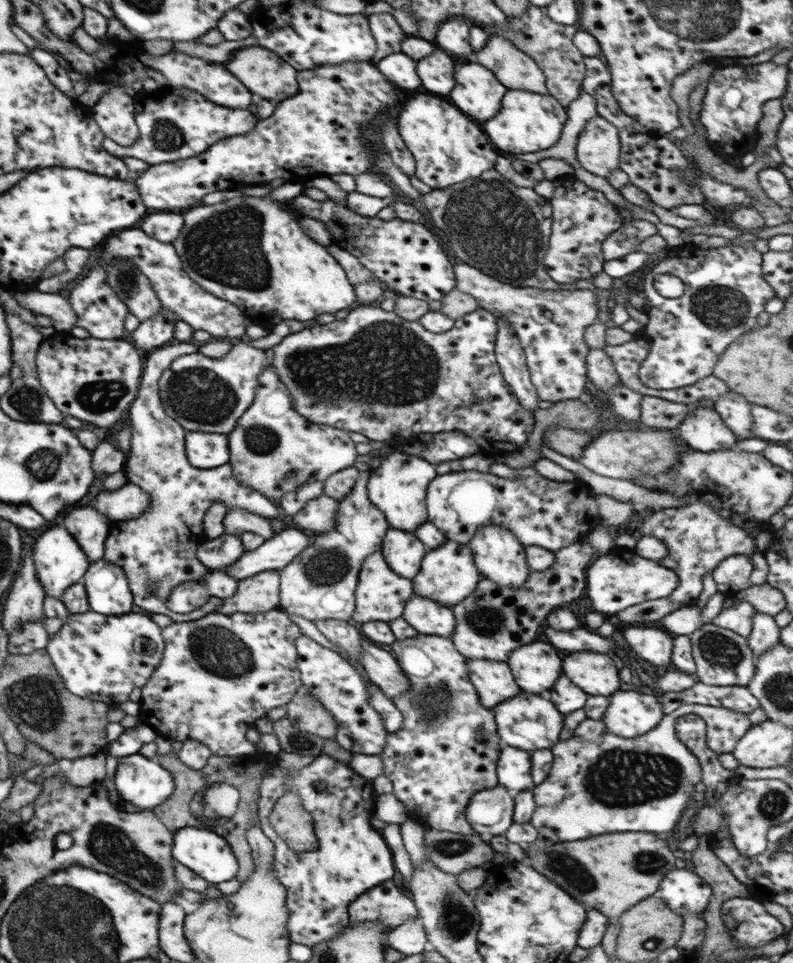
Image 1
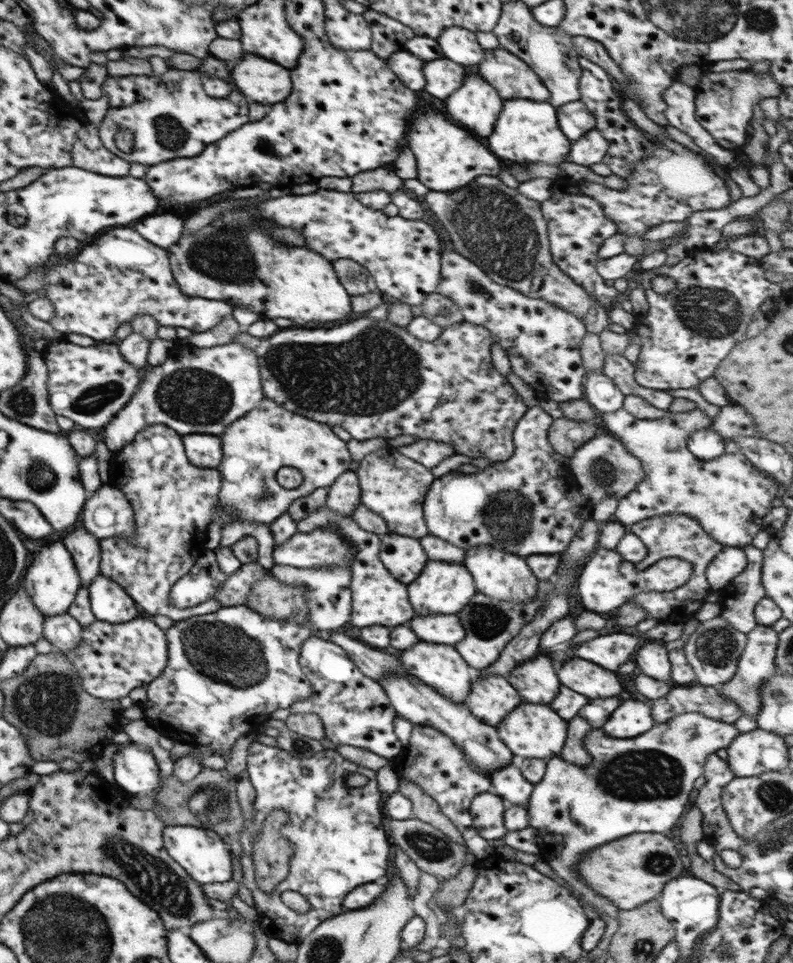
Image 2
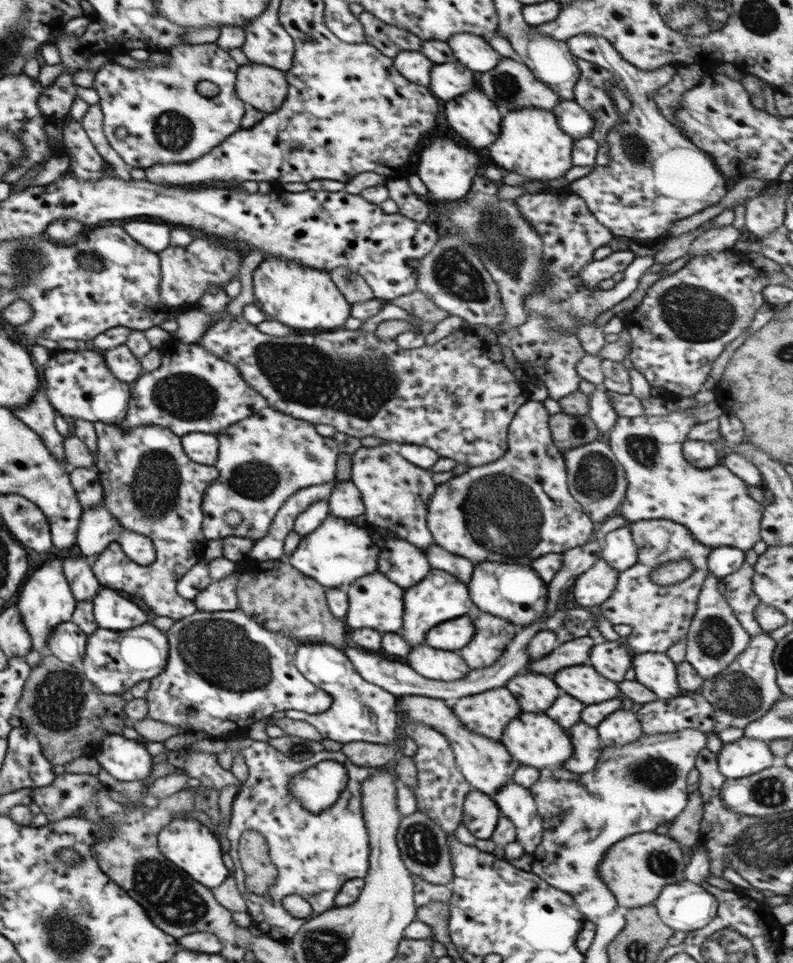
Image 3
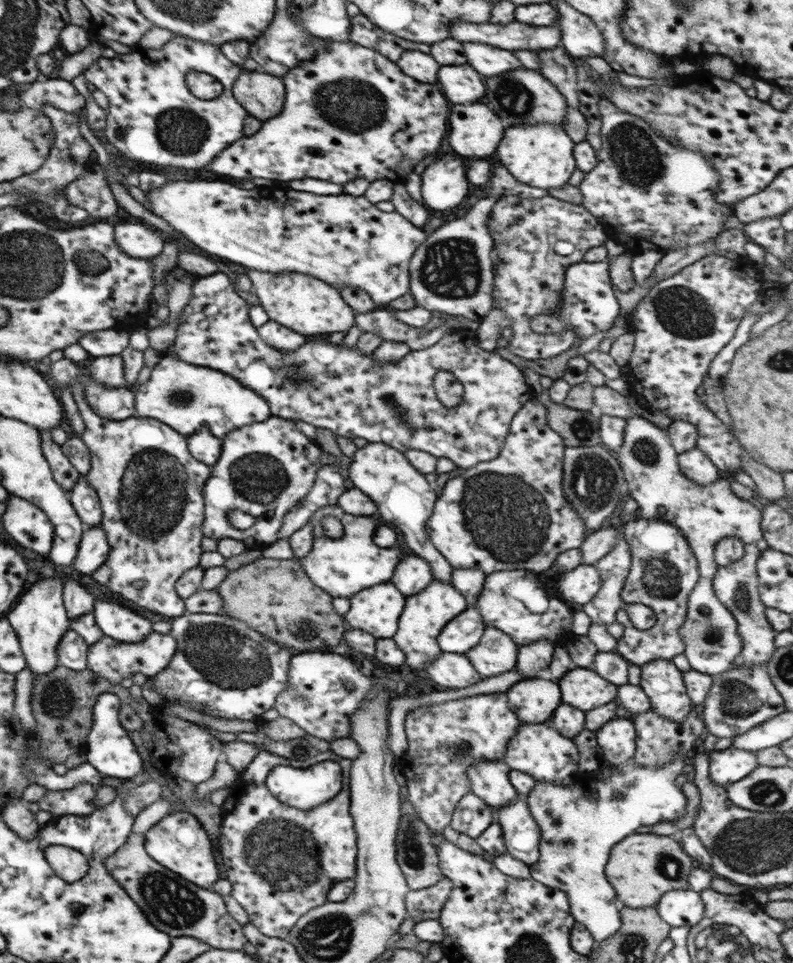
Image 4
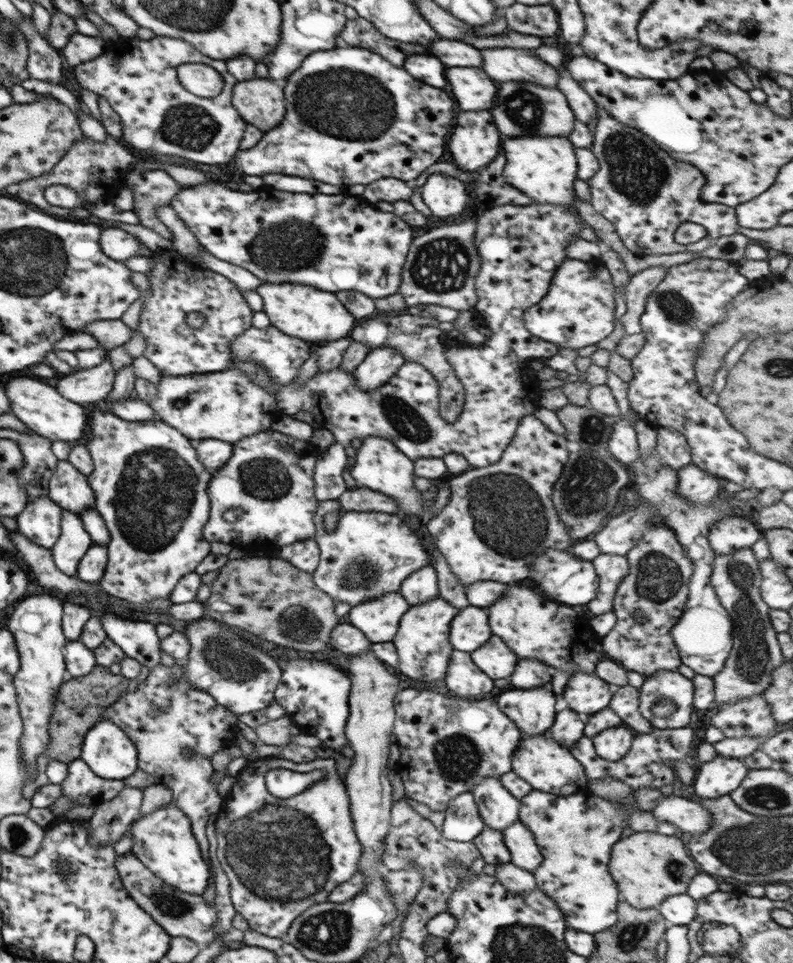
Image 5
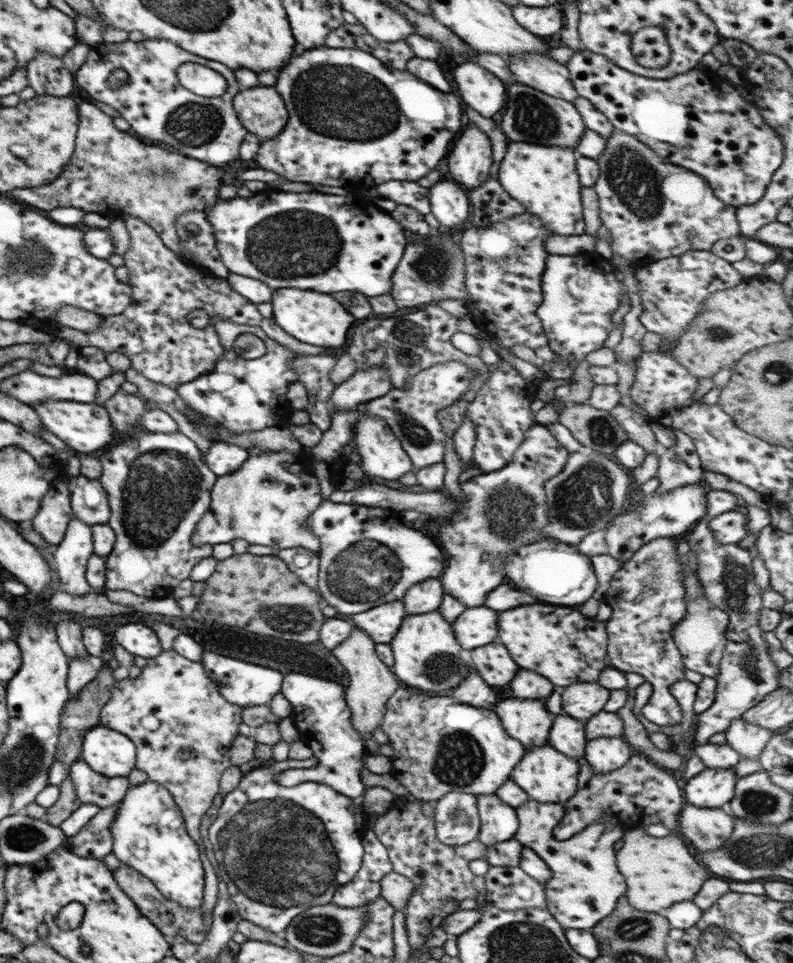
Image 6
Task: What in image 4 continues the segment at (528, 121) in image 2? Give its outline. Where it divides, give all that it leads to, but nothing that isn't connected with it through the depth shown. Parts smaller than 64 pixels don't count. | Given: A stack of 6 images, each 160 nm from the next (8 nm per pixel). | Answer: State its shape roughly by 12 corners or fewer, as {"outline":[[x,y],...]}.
{"outline":[[561,125],[511,126],[492,160],[517,182],[561,188],[576,169]]}

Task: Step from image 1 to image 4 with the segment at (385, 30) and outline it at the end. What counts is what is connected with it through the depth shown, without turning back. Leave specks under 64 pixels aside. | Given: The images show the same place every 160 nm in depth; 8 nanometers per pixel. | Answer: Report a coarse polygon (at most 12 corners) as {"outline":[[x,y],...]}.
{"outline":[[361,13],[351,17],[349,41],[393,62],[430,45],[383,32]]}

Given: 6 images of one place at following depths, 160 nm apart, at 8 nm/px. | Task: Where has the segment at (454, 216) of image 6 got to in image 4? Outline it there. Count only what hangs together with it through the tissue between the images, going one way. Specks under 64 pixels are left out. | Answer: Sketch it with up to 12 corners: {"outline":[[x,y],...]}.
{"outline":[[445,154],[422,170],[425,208],[447,210],[469,190],[467,164]]}

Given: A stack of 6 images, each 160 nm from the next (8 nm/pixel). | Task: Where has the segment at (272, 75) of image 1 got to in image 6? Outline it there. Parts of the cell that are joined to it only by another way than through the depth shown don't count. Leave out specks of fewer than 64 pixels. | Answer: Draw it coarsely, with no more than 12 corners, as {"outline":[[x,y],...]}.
{"outline":[[273,87],[241,88],[232,108],[261,142],[288,118]]}

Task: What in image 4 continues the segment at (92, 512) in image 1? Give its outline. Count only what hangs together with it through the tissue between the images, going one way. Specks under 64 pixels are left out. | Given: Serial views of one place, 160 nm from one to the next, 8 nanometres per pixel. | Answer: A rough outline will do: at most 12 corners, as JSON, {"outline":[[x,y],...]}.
{"outline":[[61,575],[62,603],[69,622],[94,605],[81,580]]}

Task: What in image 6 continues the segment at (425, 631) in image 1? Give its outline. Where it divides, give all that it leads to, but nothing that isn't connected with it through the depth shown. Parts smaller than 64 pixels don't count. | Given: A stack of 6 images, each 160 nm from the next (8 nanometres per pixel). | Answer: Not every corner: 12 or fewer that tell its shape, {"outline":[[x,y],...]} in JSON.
{"outline":[[466,608],[451,624],[463,650],[497,638],[497,614]]}

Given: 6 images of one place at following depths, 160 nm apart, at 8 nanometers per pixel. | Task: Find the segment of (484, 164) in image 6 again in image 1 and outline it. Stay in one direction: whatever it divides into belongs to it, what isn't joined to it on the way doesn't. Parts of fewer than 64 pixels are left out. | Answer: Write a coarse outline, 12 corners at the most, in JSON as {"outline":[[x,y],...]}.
{"outline":[[479,64],[455,70],[448,101],[478,124],[507,90]]}

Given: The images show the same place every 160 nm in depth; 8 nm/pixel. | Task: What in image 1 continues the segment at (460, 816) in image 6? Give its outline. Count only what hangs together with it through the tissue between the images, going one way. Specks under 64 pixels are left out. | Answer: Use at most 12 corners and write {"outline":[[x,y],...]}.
{"outline":[[497,784],[470,796],[475,834],[504,835],[514,799]]}

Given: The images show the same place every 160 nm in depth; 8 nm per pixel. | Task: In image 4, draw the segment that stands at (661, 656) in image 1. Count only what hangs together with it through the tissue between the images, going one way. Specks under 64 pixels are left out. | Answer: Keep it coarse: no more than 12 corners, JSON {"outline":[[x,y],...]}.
{"outline":[[669,660],[640,666],[650,710],[681,722],[693,704]]}

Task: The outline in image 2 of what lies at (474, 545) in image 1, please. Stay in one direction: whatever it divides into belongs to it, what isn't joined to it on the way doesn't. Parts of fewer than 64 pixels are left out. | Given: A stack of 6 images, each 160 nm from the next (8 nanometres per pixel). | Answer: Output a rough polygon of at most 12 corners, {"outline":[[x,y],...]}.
{"outline":[[490,544],[462,564],[476,593],[507,602],[535,597],[538,580],[523,557]]}

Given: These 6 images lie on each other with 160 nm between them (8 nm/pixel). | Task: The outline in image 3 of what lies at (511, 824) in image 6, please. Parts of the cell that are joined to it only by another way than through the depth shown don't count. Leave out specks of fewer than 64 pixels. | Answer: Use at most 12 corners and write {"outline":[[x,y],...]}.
{"outline":[[396,699],[405,720],[445,736],[458,771],[492,797],[520,764],[465,728],[450,703]]}

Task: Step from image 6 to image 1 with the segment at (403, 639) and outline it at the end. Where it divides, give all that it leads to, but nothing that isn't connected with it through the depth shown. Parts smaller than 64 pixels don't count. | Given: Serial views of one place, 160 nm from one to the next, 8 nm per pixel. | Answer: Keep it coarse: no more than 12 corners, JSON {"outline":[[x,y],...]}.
{"outline":[[467,543],[427,550],[415,595],[451,607],[481,577]]}

